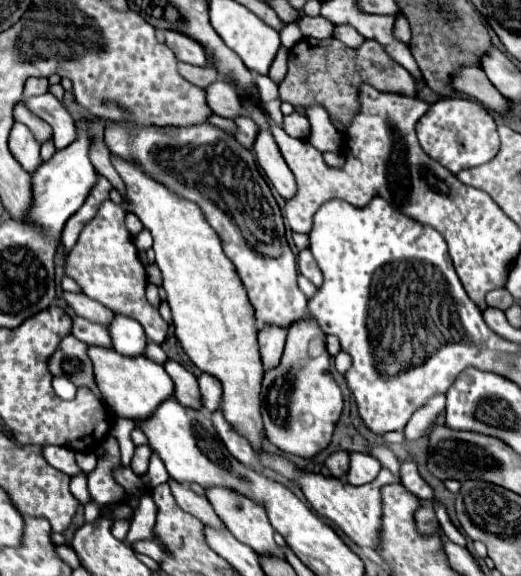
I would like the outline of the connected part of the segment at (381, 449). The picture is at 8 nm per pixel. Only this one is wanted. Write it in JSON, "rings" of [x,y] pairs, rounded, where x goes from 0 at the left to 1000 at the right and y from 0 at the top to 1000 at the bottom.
{"rings":[[[716,774],[712,778],[712,788],[739,809],[739,813],[747,813],[758,826],[762,826],[762,833],[766,833],[766,840],[770,840],[770,826],[766,826],[766,802],[762,802],[762,795],[754,792],[754,785],[743,778],[743,774]]]}

